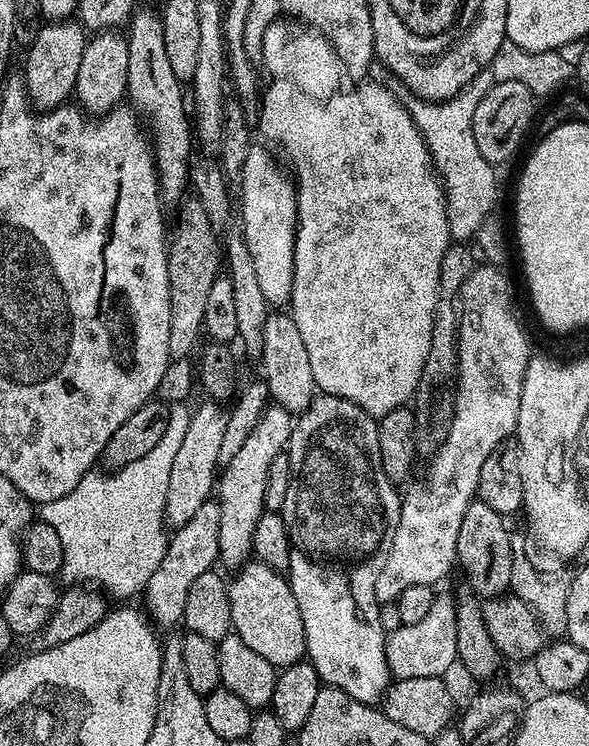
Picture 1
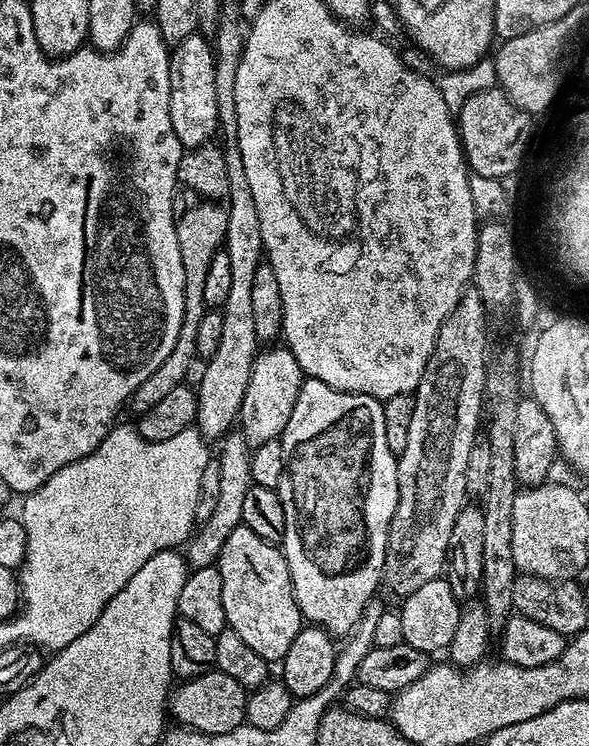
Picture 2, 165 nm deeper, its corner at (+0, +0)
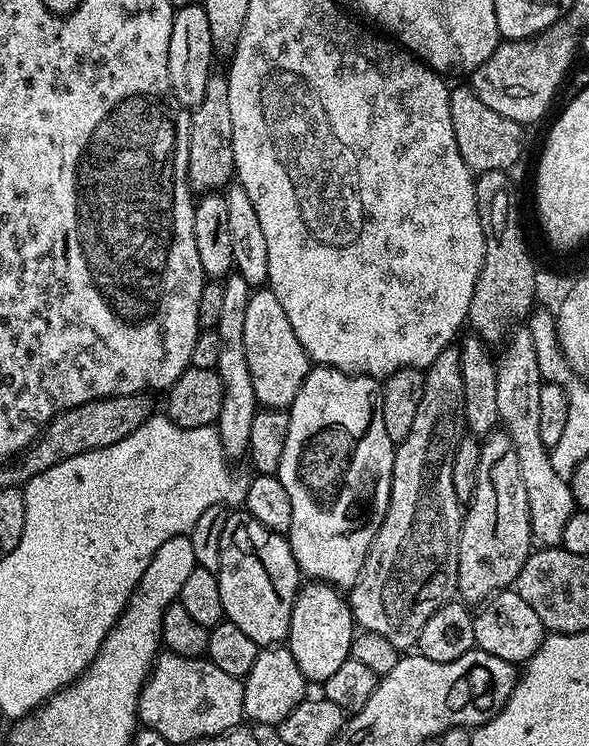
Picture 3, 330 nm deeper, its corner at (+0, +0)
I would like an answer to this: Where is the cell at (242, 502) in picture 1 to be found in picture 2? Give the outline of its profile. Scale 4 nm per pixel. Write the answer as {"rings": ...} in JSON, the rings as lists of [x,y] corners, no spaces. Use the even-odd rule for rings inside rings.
{"rings":[[[268,346],[257,351],[250,374],[250,386],[246,386],[246,398],[242,398],[240,407],[238,428],[244,433],[251,449],[262,446],[264,442],[278,440],[284,435],[286,422],[290,422],[294,402],[298,402],[298,394],[306,379],[304,371],[300,369],[294,354],[287,346],[272,347],[276,346]]]}

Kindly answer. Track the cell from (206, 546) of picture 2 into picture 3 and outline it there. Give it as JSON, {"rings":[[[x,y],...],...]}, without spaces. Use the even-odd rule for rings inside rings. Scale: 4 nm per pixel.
{"rings":[[[229,274],[222,281],[222,315],[218,317],[215,331],[222,338],[222,346],[215,370],[222,378],[224,393],[222,394],[222,410],[214,425],[216,433],[222,438],[222,450],[230,458],[243,457],[248,451],[250,442],[250,422],[254,422],[254,414],[258,410],[254,382],[250,378],[250,366],[246,366],[246,306],[250,302],[254,289],[248,285],[246,278]]]}

